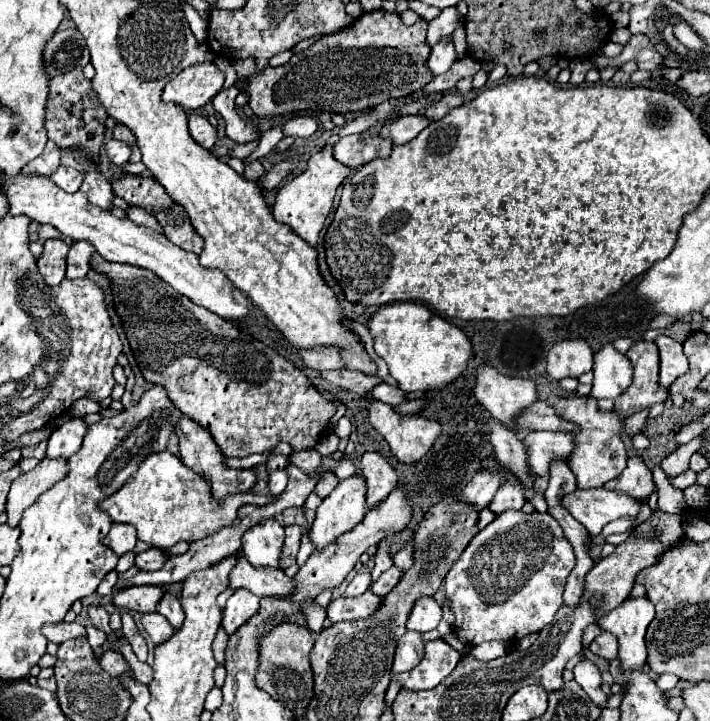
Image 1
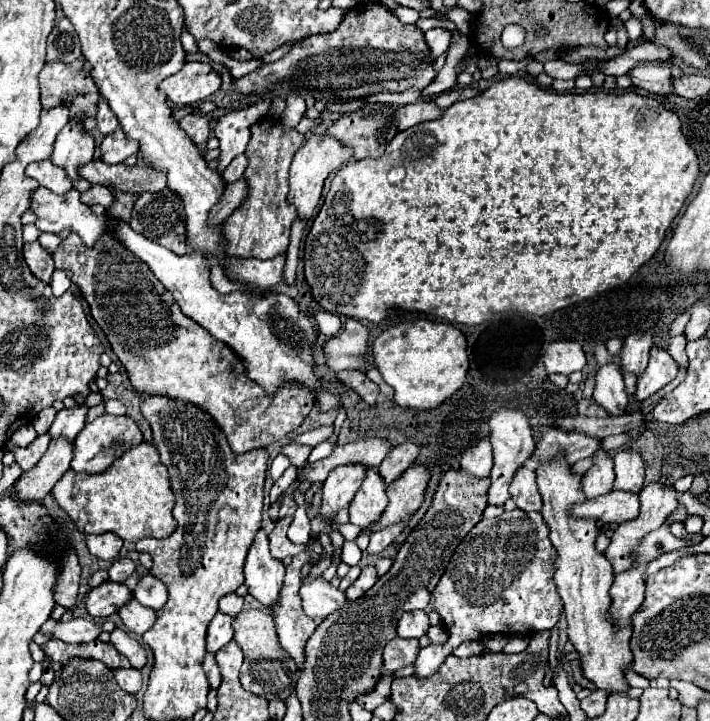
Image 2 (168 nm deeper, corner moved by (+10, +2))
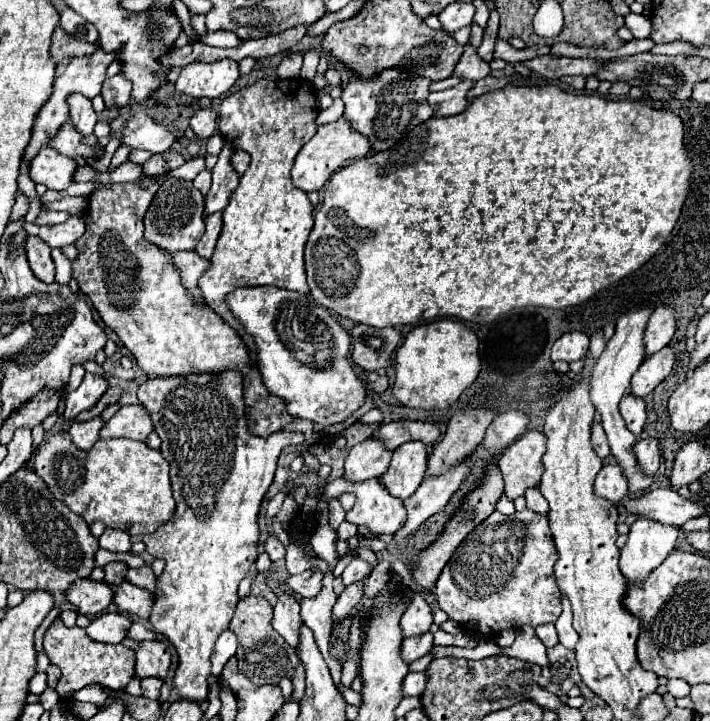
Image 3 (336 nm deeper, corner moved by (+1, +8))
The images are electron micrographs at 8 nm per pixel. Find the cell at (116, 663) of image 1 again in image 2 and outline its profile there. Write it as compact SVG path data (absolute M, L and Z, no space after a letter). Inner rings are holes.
M132 667L126 671L114 671L114 679L126 693L132 693L132 695L136 695L142 687L142 673Z

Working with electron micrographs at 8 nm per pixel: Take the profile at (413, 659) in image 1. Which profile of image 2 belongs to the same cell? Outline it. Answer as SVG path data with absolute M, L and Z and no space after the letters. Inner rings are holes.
M392 639L386 647L384 647L384 669L388 671L398 671L400 667L412 665L418 657L420 645L418 639Z

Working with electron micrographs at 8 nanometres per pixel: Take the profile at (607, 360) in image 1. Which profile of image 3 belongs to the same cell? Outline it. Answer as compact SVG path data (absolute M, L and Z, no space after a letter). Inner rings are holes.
M627 393L627 397L623 397L623 401L619 403L619 411L629 427L629 431L633 435L639 435L643 425L645 425L645 401L641 397L633 397L631 393Z

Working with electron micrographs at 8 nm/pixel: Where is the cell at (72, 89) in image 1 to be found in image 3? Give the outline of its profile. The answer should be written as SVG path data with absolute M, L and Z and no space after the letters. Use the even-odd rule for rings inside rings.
M61 27L55 29L53 33L53 45L51 45L51 59L55 63L61 63L65 57L89 57L91 51L95 51L97 45L95 43L85 43L85 41L77 41L71 39Z

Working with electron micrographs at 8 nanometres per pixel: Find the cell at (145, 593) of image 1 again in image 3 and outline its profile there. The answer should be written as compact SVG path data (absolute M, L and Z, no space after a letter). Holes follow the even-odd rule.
M79 579L69 587L65 595L77 607L77 611L85 615L97 615L103 613L113 603L115 593L113 585L107 585L105 581Z

